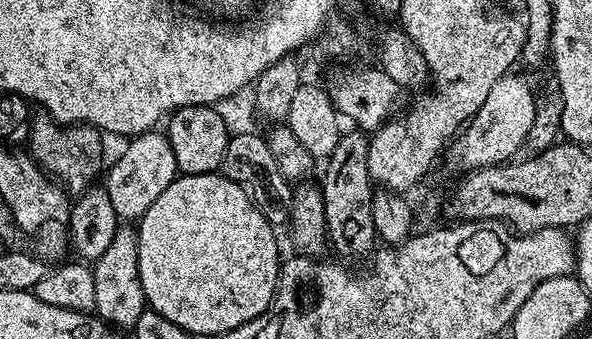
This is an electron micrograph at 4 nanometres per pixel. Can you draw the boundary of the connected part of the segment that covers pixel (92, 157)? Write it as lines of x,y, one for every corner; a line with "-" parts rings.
36,112
30,118
26,150
45,174
55,179
69,195
78,196
93,185
105,169
104,141
105,135
95,126
61,126
47,112

